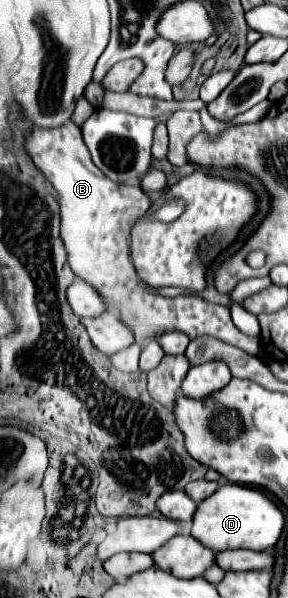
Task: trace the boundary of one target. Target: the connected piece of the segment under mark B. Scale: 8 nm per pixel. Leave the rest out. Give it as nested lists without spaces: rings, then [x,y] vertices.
[[[68,120],[64,126],[58,126],[52,130],[50,128],[32,128],[24,140],[24,148],[26,148],[28,156],[32,158],[32,162],[36,164],[36,168],[46,176],[46,180],[54,186],[54,190],[58,194],[58,202],[60,202],[60,210],[62,210],[62,240],[68,250],[68,262],[70,262],[74,274],[78,274],[82,280],[92,284],[102,294],[104,302],[110,308],[116,308],[120,312],[122,322],[134,332],[134,338],[138,344],[148,344],[160,332],[180,330],[180,332],[188,334],[190,338],[206,334],[206,336],[220,338],[222,342],[232,344],[236,348],[242,348],[248,354],[254,354],[254,356],[258,354],[260,338],[252,338],[252,336],[246,336],[240,330],[236,330],[236,326],[230,320],[228,308],[210,304],[198,296],[176,296],[176,298],[154,296],[154,294],[150,294],[148,286],[142,280],[138,280],[136,270],[130,260],[130,252],[128,252],[128,236],[130,236],[132,220],[146,214],[148,208],[152,206],[152,200],[140,186],[116,184],[106,174],[102,174],[102,170],[98,170],[98,166],[94,166],[90,152],[82,140],[80,126],[76,126],[72,120]]]

